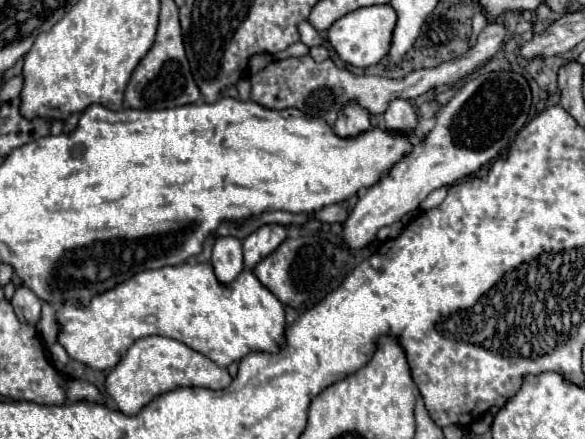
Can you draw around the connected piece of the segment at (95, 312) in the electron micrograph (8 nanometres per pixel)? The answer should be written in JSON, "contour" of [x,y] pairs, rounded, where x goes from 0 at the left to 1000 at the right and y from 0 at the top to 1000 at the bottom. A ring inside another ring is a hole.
{"contour":[[[306,601],[238,620],[238,629],[159,674],[149,697],[115,683],[101,702],[97,729],[97,779],[125,820],[162,843],[193,838],[231,774],[262,761],[306,774],[385,838],[432,797],[474,802],[487,756],[484,692],[429,615],[415,615],[398,642],[378,647],[361,601]]]}

